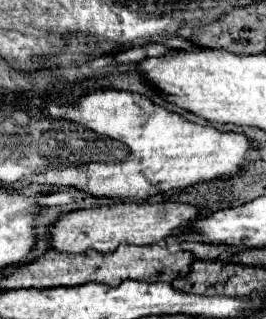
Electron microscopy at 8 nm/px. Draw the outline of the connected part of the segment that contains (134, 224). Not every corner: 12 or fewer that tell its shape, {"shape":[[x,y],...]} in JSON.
{"shape":[[189,203],[77,209],[53,227],[53,249],[153,245],[199,217]]}

